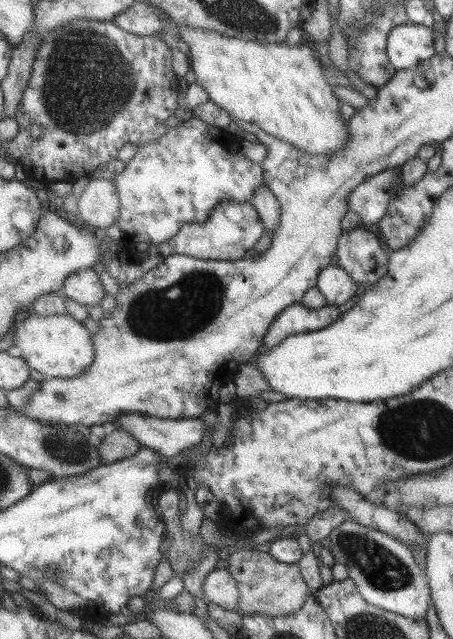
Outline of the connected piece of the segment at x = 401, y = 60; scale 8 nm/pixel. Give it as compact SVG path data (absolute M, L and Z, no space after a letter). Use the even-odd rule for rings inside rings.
M410 22L396 25L387 38L387 55L396 71L418 68L436 55L431 27Z

